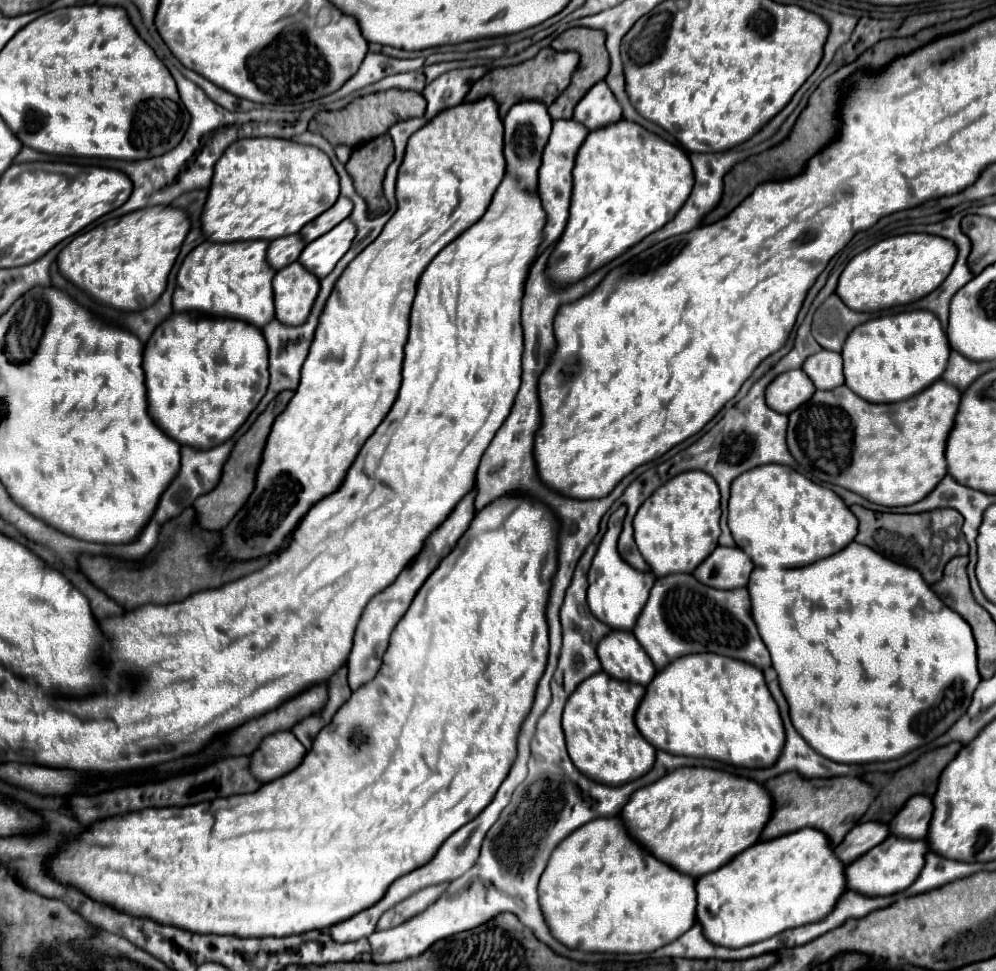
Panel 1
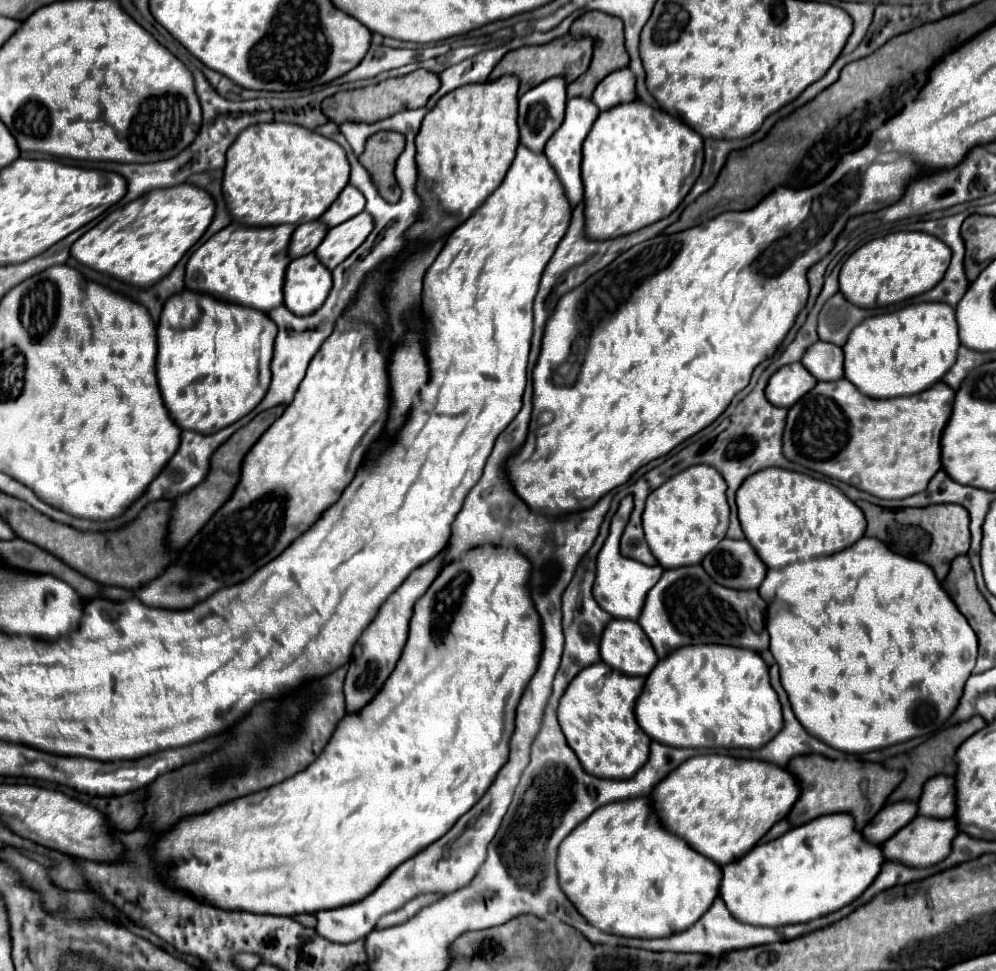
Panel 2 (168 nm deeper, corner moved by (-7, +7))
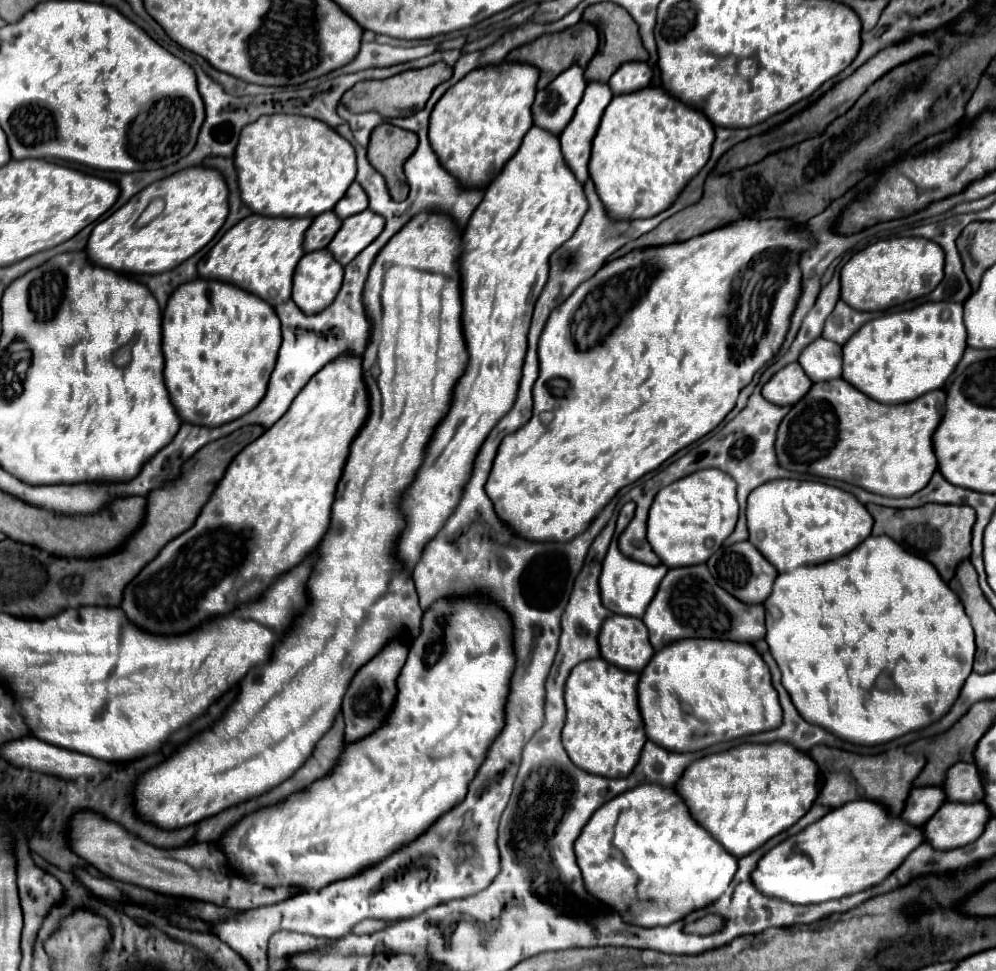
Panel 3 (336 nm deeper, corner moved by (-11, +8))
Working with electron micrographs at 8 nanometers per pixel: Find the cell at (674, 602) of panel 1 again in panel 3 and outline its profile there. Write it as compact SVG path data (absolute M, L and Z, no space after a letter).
M705 564L671 568L665 574L665 580L661 580L649 608L645 610L643 622L649 630L649 640L655 652L683 638L719 638L753 644L757 640L763 640L767 634L765 608L761 604L749 606L725 592L721 586L717 586Z

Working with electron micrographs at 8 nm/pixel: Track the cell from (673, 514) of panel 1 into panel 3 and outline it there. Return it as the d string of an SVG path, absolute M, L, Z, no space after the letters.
M705 468L657 492L648 514L647 541L667 568L703 564L733 532L737 514L735 480L717 468Z

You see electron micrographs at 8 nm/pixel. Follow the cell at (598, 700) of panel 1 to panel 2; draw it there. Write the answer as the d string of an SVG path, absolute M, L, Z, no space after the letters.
M603 661L585 667L567 685L559 709L557 721L567 739L567 745L575 751L581 767L595 777L605 779L629 779L649 759L651 739L635 721L635 701L641 695L645 679L623 675Z

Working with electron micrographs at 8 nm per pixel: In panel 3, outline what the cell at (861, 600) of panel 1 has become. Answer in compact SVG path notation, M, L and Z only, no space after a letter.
M869 536L865 542L861 542L855 550L849 554L823 562L813 566L799 566L793 572L779 574L773 584L773 592L763 602L767 612L767 644L771 648L771 656L775 658L781 676L783 686L789 692L795 708L809 720L809 724L817 724L825 728L827 732L835 734L841 740L847 740L851 744L859 746L877 746L891 742L899 736L905 736L907 732L915 732L921 728L927 728L935 722L939 722L949 708L955 704L963 682L971 674L973 668L973 656L975 656L975 636L973 628L969 624L969 616L965 616L965 610L961 608L961 600L957 594L941 580L935 566L931 562L925 562L909 552L905 552L897 542L893 542L889 536Z

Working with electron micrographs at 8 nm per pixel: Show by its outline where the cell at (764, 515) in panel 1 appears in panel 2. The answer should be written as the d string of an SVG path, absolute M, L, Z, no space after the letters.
M765 469L747 477L737 491L737 507L745 539L769 569L833 555L865 535L865 515L847 495L827 481L795 471Z

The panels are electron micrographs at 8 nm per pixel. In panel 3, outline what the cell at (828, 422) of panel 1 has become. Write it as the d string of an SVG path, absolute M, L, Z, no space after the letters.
M843 378L817 382L779 426L775 442L779 464L791 472L843 480L881 496L913 496L937 470L933 434L945 402L945 390L927 392L905 404L881 404Z

